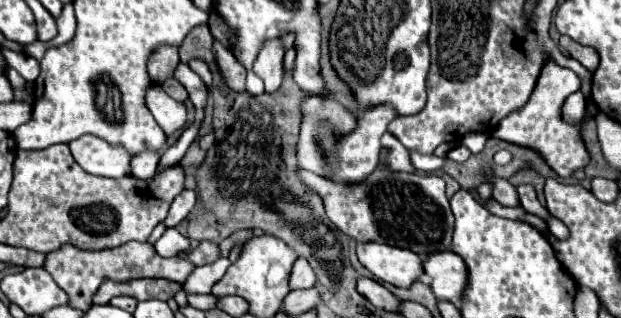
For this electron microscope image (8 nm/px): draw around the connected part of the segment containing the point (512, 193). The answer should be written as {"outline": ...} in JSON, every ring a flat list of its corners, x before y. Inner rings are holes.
{"outline":[[484,169,488,175,490,175,490,181,494,183,494,191,492,191,492,197,506,205,506,207,520,207,520,199,518,199,518,193,516,193,516,187,506,181,506,179,500,179,500,177,492,177,490,169]]}

